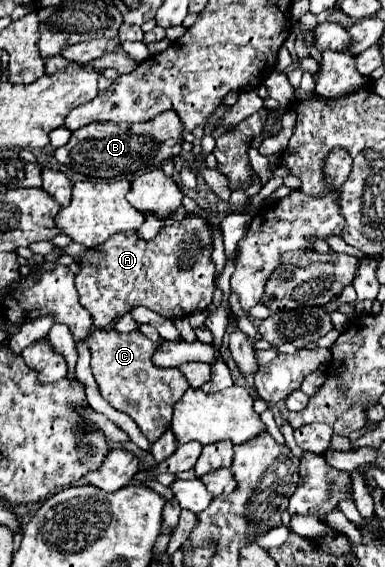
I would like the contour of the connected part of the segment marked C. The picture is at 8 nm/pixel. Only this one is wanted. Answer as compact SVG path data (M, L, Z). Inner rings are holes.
M95 329L87 337L91 351L91 369L95 381L101 389L101 395L119 411L133 417L143 435L153 443L163 431L171 425L173 405L183 397L189 389L185 375L173 369L161 369L153 363L153 353L161 349L165 339L153 343L141 335L141 331L131 331L129 335L121 335L115 329Z

